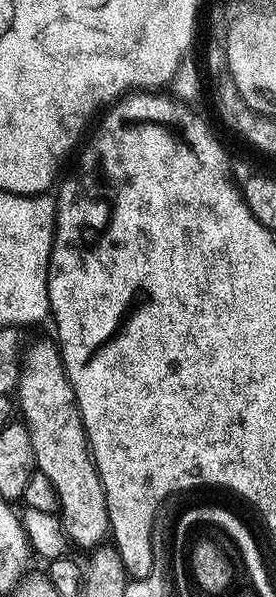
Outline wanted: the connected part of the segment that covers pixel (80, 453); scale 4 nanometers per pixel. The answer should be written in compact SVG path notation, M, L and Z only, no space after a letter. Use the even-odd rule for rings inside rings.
M54 342L39 343L22 358L17 407L23 410L22 422L32 439L33 457L38 471L49 477L57 495L59 520L72 544L94 549L108 538L107 502L101 477L87 446L87 434L79 406L63 364L63 353Z

